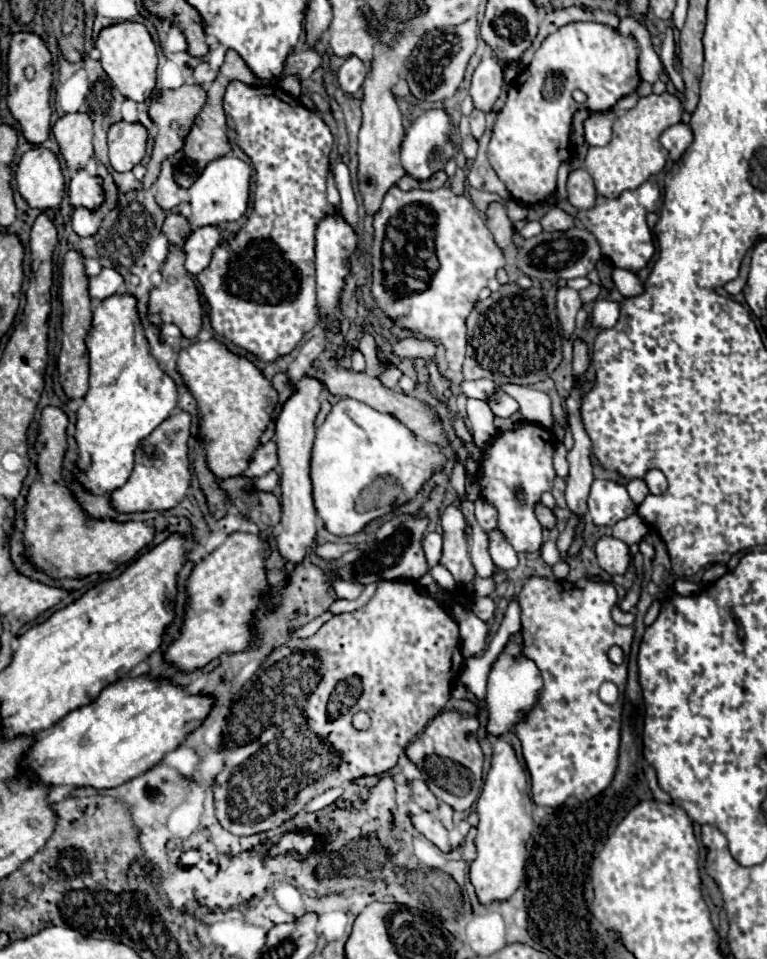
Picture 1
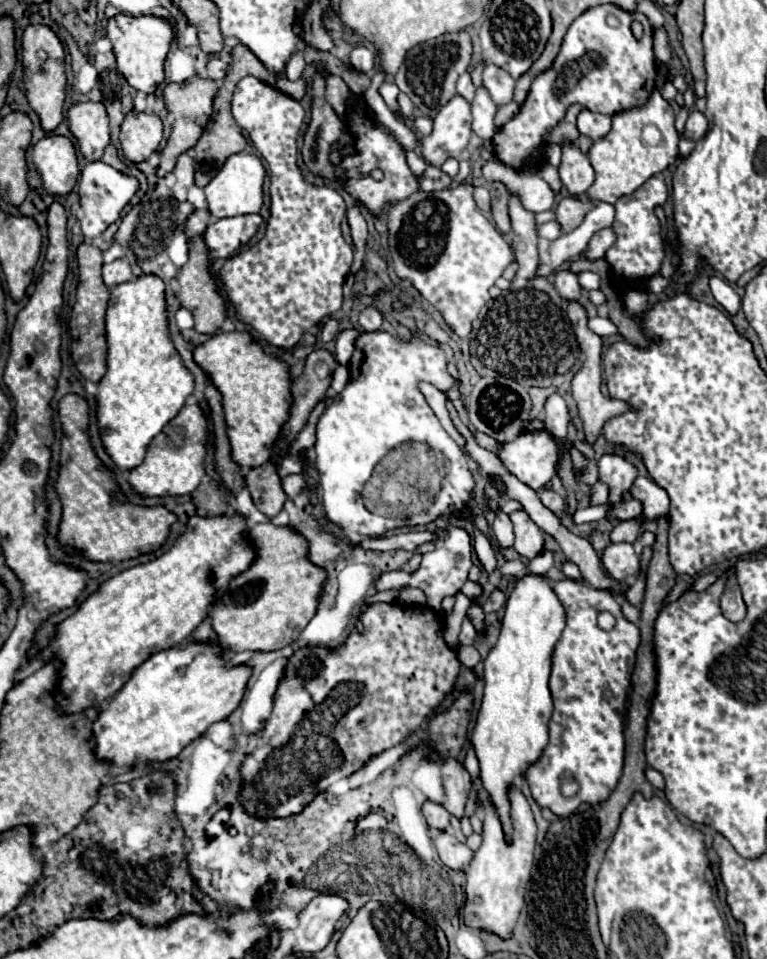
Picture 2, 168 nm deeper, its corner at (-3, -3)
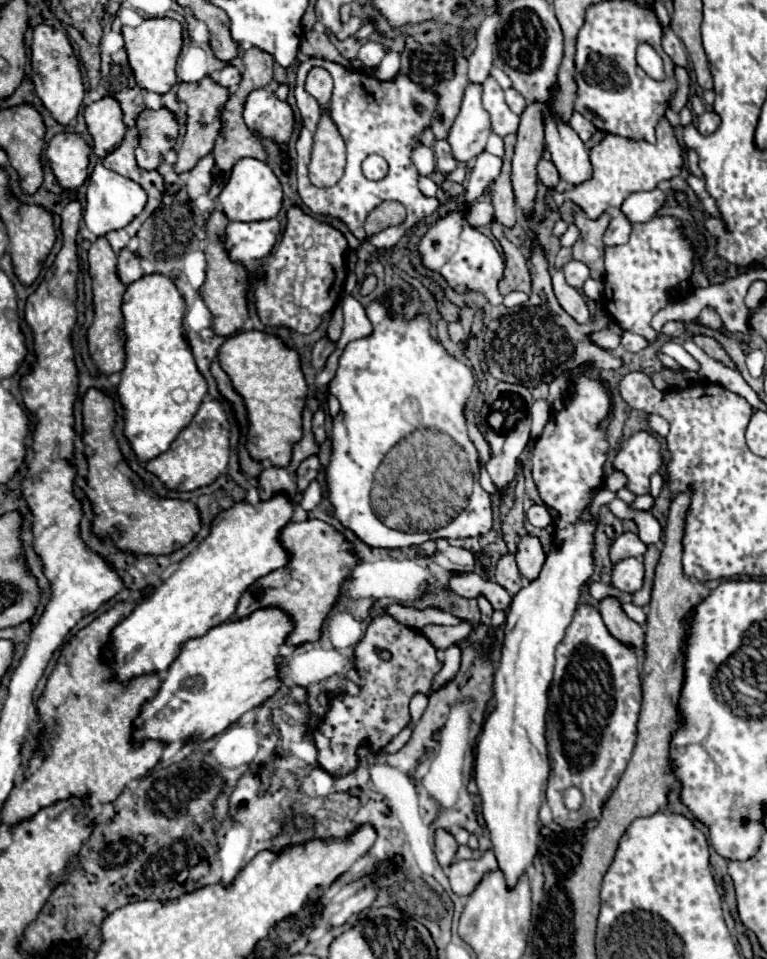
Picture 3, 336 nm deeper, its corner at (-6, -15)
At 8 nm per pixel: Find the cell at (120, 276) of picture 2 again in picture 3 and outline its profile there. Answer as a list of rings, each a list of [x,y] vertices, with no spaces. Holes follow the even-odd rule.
[[[122,248],[118,254],[118,276],[120,280],[128,286],[134,280],[142,276],[142,266],[140,266],[140,256],[128,248]]]

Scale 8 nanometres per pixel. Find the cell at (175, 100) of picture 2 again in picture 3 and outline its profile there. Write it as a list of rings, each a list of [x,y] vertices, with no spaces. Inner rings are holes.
[[[210,76],[198,80],[198,82],[182,82],[180,84],[180,90],[178,90],[178,100],[186,102],[188,106],[188,122],[186,122],[186,134],[184,134],[184,142],[182,142],[182,148],[180,148],[180,154],[178,154],[178,162],[176,162],[176,172],[186,172],[190,168],[194,168],[194,164],[208,156],[214,148],[214,142],[220,134],[220,128],[222,128],[222,122],[220,122],[220,114],[222,114],[222,108],[228,100],[230,92],[228,88],[220,86],[218,82],[214,82]]]

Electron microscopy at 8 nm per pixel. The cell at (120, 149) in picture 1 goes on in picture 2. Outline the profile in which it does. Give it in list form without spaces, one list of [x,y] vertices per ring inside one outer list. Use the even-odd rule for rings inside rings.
[[[129,112],[121,124],[121,150],[127,162],[139,164],[147,160],[159,146],[163,136],[163,124],[155,114]]]

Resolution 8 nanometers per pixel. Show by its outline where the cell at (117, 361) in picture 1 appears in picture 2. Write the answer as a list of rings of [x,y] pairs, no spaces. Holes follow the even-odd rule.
[[[141,276],[109,292],[107,372],[97,388],[95,416],[101,444],[119,470],[133,470],[143,462],[151,438],[179,414],[195,384],[169,338],[163,290],[161,278]]]

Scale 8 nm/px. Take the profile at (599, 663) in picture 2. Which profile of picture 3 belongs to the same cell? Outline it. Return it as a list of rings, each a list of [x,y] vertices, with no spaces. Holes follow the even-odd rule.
[[[578,606],[562,644],[556,648],[556,666],[546,714],[550,756],[546,800],[554,822],[562,828],[584,826],[584,814],[600,818],[604,802],[618,786],[620,774],[630,760],[640,704],[642,686],[636,652],[610,636],[602,616],[592,606]],[[570,786],[576,786],[584,796],[582,808],[576,812],[564,806],[564,790]]]

